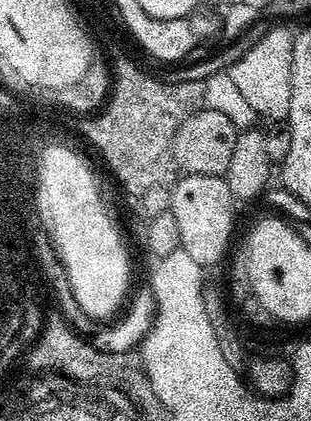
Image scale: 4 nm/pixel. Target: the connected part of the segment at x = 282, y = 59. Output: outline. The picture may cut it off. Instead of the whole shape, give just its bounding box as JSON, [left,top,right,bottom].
[228,26,295,122]

